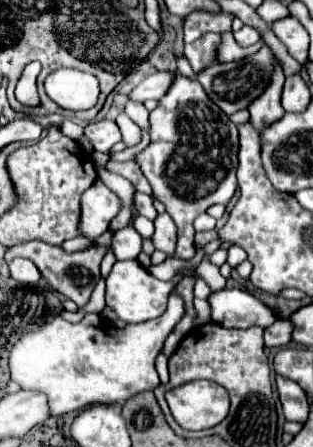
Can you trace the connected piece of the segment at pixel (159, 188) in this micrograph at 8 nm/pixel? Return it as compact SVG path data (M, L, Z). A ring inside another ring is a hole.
M178 75L170 93L160 99L160 105L150 113L150 145L136 157L142 173L152 185L152 195L166 205L168 215L178 227L178 243L174 257L190 261L196 253L194 249L194 227L192 221L196 215L204 213L214 203L228 203L236 191L236 167L238 167L238 129L228 119L224 111L214 105L202 85L196 79L186 79Z

